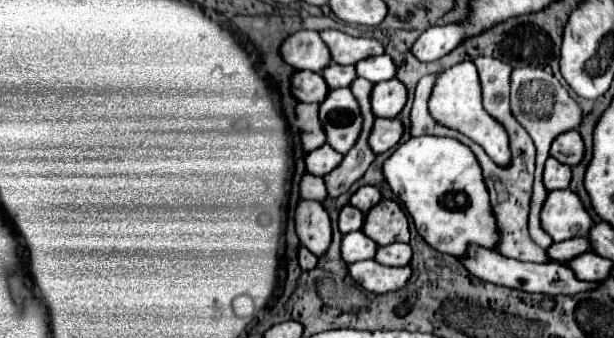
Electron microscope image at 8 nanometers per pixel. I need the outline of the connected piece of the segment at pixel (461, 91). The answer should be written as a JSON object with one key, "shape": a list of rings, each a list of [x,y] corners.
{"shape":[[[461,62],[451,66],[451,70],[443,70],[439,74],[439,80],[435,84],[433,96],[429,100],[429,110],[431,114],[437,118],[437,122],[455,128],[463,134],[467,134],[471,140],[475,140],[477,144],[481,144],[485,148],[485,152],[489,154],[489,158],[501,166],[507,168],[511,164],[511,148],[509,148],[509,136],[505,126],[495,120],[481,102],[481,80],[477,74],[477,68],[473,62]]]}

